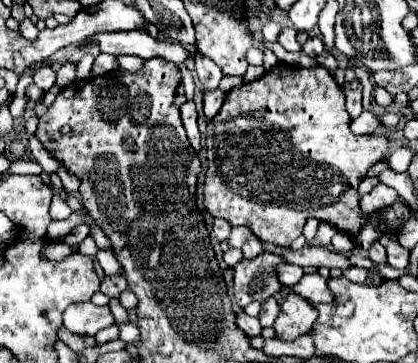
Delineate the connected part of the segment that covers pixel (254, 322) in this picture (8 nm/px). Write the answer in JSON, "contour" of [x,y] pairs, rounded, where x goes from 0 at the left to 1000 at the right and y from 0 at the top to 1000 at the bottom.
{"contour":[[[586,860],[567,865],[567,898],[591,920],[591,926],[620,926],[624,920],[624,893],[615,876],[591,871]]]}

